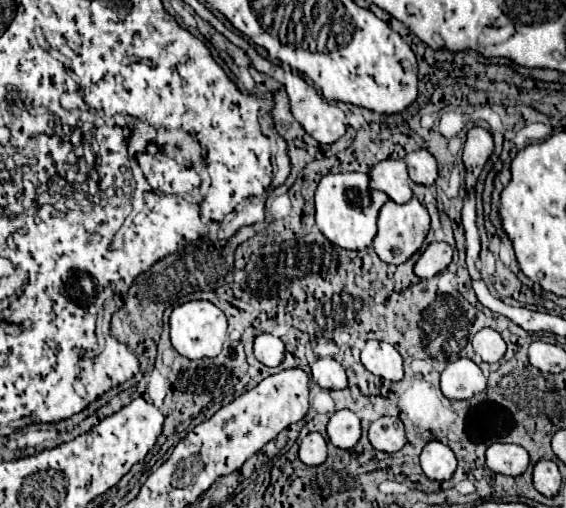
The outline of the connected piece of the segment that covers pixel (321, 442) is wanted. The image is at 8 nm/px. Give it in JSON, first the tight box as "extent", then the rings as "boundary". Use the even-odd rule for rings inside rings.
{"extent":[299,432,327,466],"boundary":[[[309,432],[299,446],[299,458],[307,466],[317,466],[327,458],[327,444],[319,432]]]}

